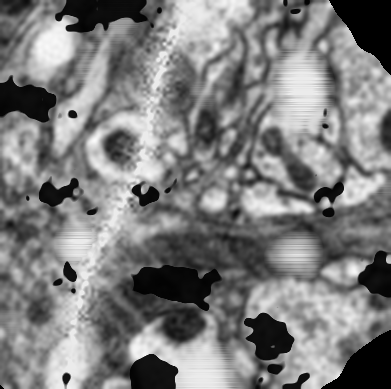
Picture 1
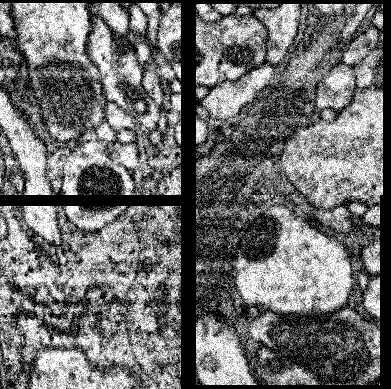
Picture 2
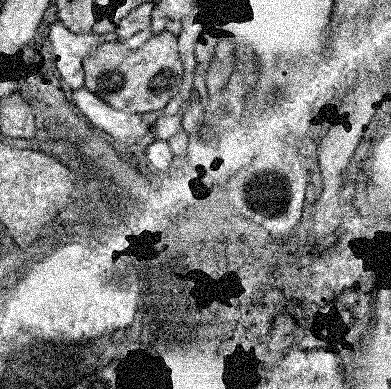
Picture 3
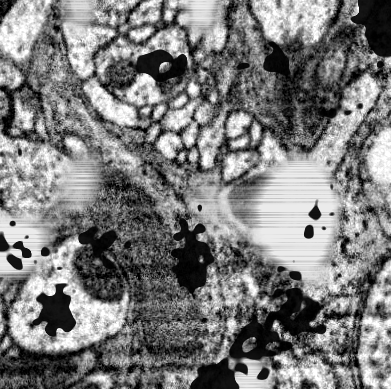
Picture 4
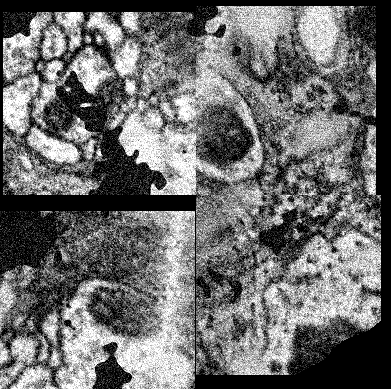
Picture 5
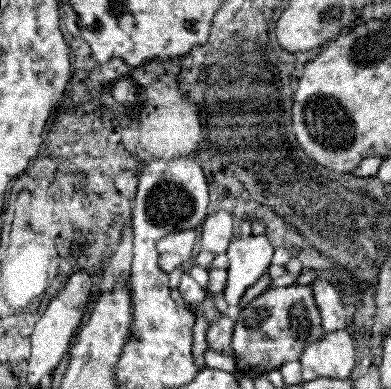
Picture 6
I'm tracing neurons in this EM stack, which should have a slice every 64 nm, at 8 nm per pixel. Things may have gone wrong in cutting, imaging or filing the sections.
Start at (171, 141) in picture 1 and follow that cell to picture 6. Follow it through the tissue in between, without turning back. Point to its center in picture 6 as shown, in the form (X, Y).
(193, 293)

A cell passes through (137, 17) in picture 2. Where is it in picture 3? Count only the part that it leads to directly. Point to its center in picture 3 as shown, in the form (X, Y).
(204, 56)

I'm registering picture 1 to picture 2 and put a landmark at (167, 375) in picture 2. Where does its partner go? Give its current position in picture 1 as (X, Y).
(36, 323)

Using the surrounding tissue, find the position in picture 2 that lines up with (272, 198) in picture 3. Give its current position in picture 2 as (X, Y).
(94, 189)

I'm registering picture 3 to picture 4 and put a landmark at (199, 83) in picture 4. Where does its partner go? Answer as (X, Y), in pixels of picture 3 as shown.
(189, 91)

